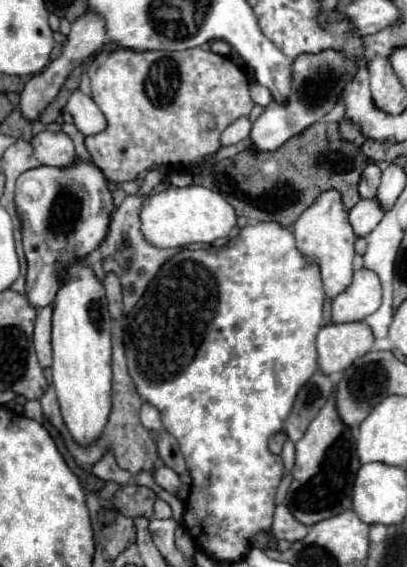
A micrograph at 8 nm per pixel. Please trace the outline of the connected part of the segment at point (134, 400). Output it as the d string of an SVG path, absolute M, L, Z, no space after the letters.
M114 335L114 353L112 353L112 369L114 369L114 379L112 379L112 413L110 413L110 419L108 419L108 425L102 433L102 437L96 441L96 445L92 447L80 447L66 431L64 427L64 421L60 417L60 407L58 407L58 401L56 401L56 391L52 387L48 387L48 391L42 395L40 403L42 403L42 409L44 409L44 417L64 435L66 439L66 445L68 445L68 451L70 455L76 459L78 465L94 465L106 449L110 449L116 457L116 463L130 471L132 475L140 473L140 471L152 471L156 459L158 459L158 453L156 453L156 443L154 439L150 437L148 429L142 427L140 423L140 407L142 407L142 399L136 391L136 385L132 381L132 377L128 375L128 369L126 369L126 357L124 357L124 345L122 345L122 337L120 335Z

